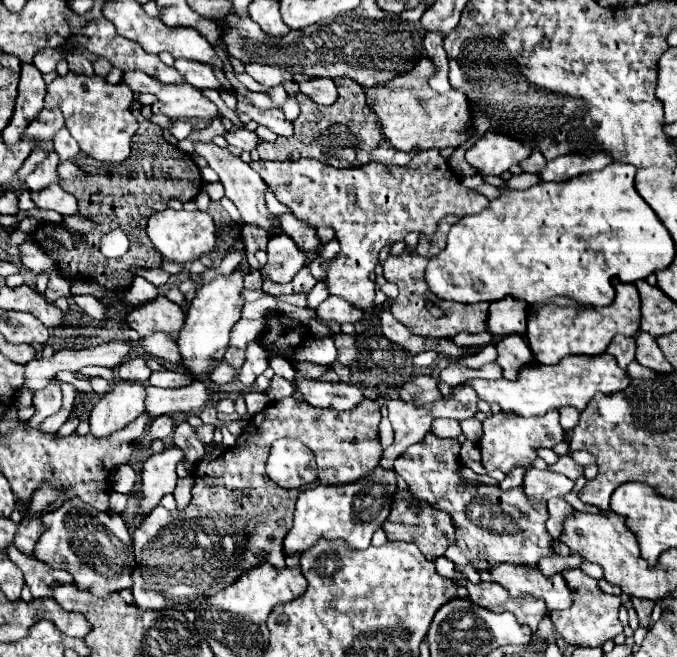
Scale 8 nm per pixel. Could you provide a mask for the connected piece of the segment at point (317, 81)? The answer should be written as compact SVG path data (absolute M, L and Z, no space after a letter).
M306 78L300 82L300 92L312 98L316 104L328 106L338 100L338 90L332 80L326 78Z

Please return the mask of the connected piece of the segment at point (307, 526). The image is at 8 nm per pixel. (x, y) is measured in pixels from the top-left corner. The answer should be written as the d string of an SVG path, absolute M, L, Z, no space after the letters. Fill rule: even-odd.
M376 466L372 474L362 476L356 482L340 486L312 486L300 492L296 500L294 524L284 538L286 554L304 552L304 548L310 548L320 538L340 538L354 548L368 548L374 530L378 530L390 514L392 498L396 494L396 478L398 474L392 468L384 470L382 466Z

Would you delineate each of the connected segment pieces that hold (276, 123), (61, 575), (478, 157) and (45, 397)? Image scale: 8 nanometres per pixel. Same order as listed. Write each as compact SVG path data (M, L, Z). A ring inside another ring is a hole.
M246 106L246 116L266 128L270 128L272 132L276 132L278 136L292 136L294 134L294 128L292 128L292 122L288 122L284 118L284 112L274 108L274 110L260 110L256 106Z
M8 546L6 552L12 562L24 572L26 586L30 588L34 598L52 598L54 584L74 584L74 578L66 570L58 570L40 562L38 558L24 556L16 546Z
M486 132L468 152L466 160L478 168L484 174L500 176L502 172L508 172L512 164L518 164L530 156L530 148L524 146L520 140L498 134L498 132Z
M50 380L46 388L34 394L34 408L36 414L32 416L30 424L40 426L44 418L48 418L52 412L58 412L62 406L62 392L60 392L60 380Z

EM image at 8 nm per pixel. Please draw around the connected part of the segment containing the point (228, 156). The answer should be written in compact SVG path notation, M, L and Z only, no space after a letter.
M194 142L194 154L202 156L202 158L208 162L208 166L218 174L218 178L220 178L220 182L222 182L222 186L224 186L226 198L230 198L230 200L236 204L242 220L244 220L244 222L256 222L256 224L260 224L264 230L268 230L268 228L270 228L270 218L268 218L268 216L272 216L272 214L268 212L266 204L264 204L264 192L266 192L268 184L258 176L258 172L254 172L254 170L250 168L250 164L242 162L242 160L240 160L238 156L234 156L230 150L220 148L220 146L216 146L214 142Z

